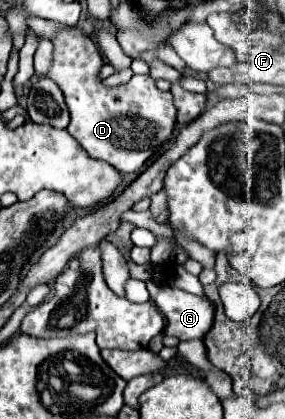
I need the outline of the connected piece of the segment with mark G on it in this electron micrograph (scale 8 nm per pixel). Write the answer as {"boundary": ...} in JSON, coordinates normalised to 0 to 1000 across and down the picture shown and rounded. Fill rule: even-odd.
{"boundary":[[[544,637],[530,661],[509,675],[516,675],[516,690],[530,699],[530,718],[551,728],[551,737],[579,757],[579,800],[607,800],[628,814],[719,804],[719,795],[747,776],[747,728],[726,723],[719,709],[684,709],[684,704],[614,685],[600,661],[572,647],[572,637]]]}

